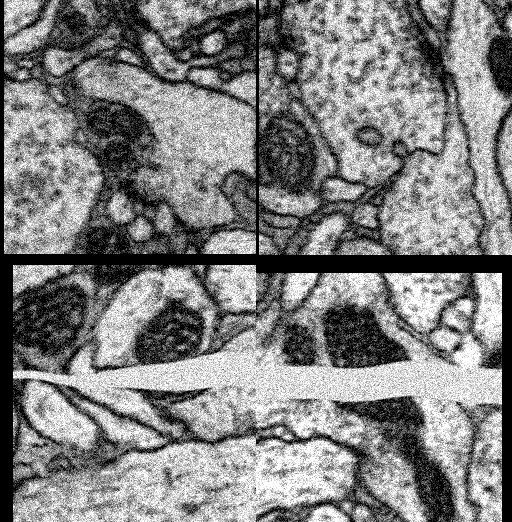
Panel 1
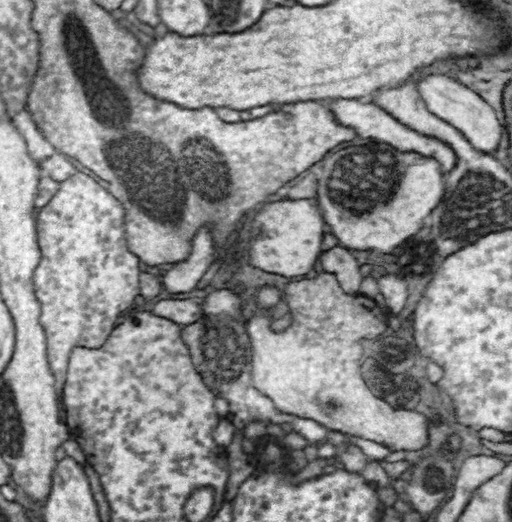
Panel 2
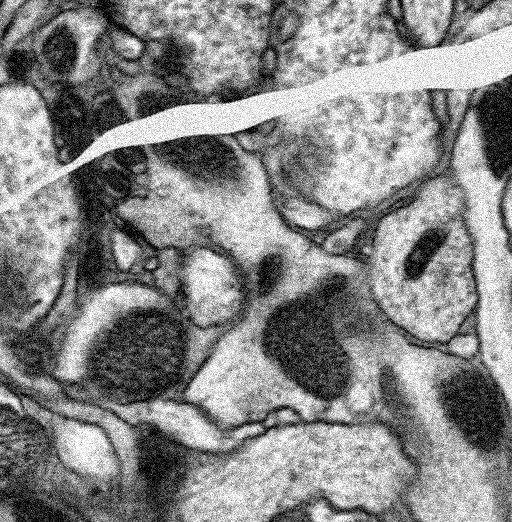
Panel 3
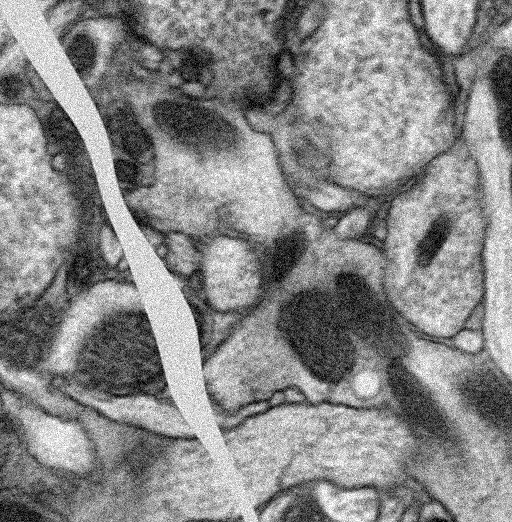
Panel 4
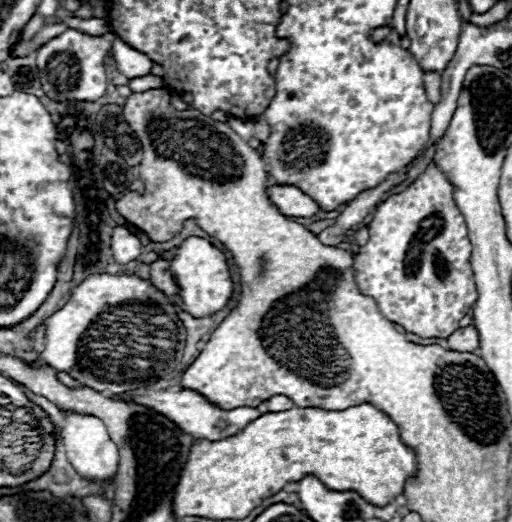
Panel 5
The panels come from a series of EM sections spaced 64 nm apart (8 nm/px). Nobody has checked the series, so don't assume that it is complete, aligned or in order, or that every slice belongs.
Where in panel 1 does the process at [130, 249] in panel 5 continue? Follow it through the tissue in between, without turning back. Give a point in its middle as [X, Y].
[120, 209]

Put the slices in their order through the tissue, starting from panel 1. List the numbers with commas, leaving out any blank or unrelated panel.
1, 2, 4, 3, 5

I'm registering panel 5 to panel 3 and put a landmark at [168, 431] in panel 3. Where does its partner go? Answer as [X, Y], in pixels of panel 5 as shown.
[163, 417]

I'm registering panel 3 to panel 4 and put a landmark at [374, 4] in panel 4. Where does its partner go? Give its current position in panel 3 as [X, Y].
[356, 0]

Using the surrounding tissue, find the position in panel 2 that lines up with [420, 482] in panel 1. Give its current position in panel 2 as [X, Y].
[89, 54]

